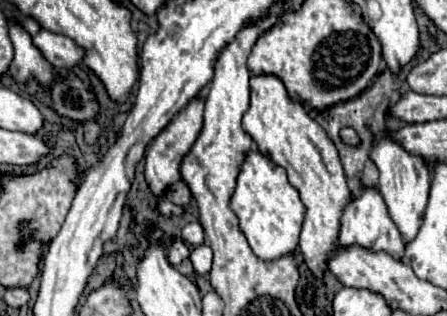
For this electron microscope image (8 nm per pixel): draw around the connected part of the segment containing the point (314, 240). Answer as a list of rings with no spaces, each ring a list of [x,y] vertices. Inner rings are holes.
[[[273,75],[251,77],[251,105],[243,117],[243,129],[253,137],[263,155],[285,167],[291,185],[297,187],[307,209],[299,249],[313,275],[321,277],[325,273],[325,263],[337,243],[341,213],[351,199],[339,153],[333,141],[323,131],[323,127],[305,113],[299,103],[293,103],[287,97],[281,79]]]

